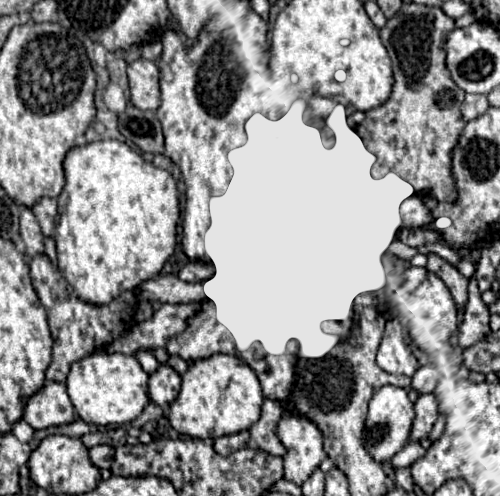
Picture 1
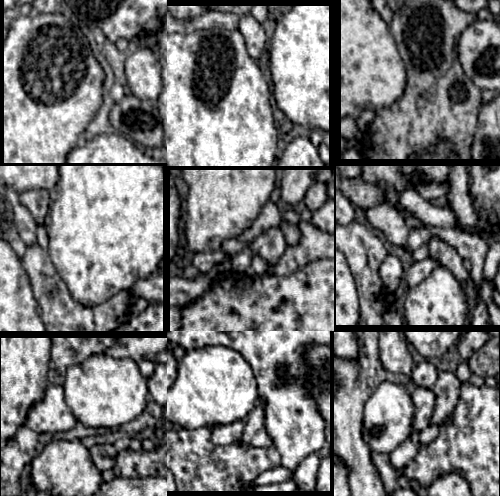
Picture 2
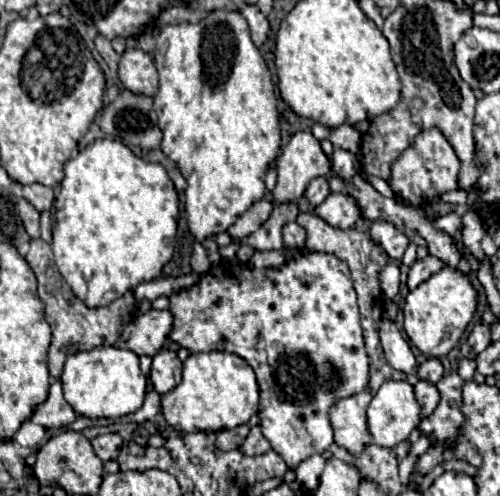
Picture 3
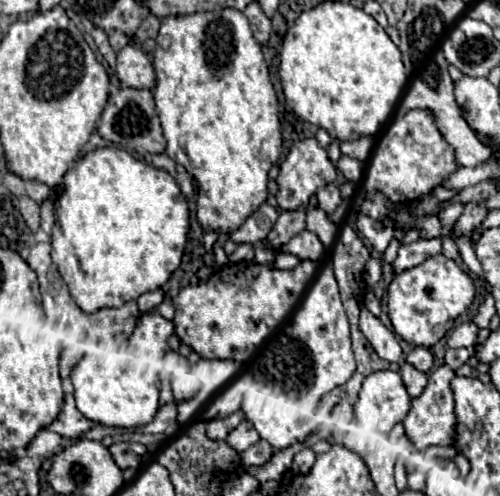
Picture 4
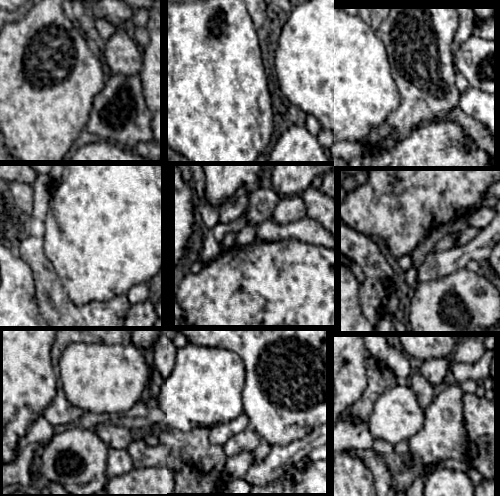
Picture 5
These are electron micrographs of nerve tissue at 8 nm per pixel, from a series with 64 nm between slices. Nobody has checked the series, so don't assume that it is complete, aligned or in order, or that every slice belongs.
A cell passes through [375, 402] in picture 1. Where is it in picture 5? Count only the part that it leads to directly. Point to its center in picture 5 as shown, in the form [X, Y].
[396, 416]

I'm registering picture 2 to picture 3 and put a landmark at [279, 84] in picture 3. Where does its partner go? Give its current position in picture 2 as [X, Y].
[275, 90]

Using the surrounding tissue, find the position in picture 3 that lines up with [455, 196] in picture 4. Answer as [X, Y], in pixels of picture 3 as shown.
[470, 206]

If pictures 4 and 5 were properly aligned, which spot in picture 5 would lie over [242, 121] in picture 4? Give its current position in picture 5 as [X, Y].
[238, 110]

